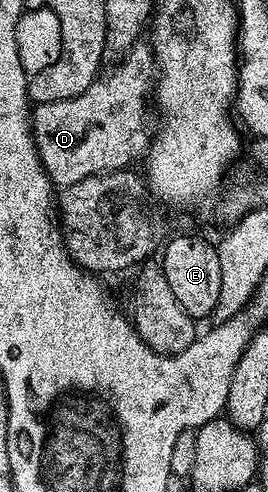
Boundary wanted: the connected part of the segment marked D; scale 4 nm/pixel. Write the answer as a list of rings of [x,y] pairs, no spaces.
[[[139,41],[115,63],[110,72],[99,74],[80,97],[33,104],[34,144],[55,188],[71,187],[84,177],[104,171],[129,168],[150,149],[152,127],[146,124],[146,98],[151,98],[156,86],[153,50],[149,42]]]

